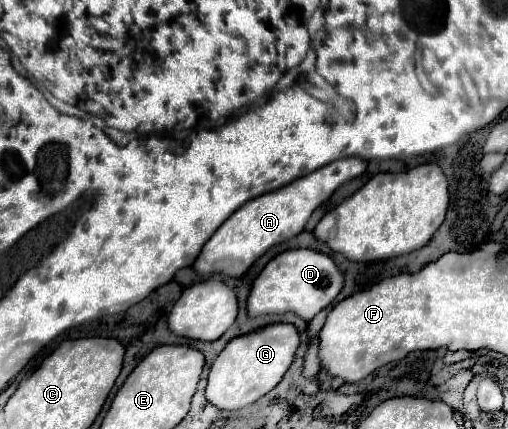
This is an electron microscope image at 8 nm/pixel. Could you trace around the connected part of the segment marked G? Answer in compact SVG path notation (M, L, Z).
M270 324L254 334L230 340L210 368L206 386L208 402L220 410L238 410L254 404L282 380L294 360L298 344L300 338L292 324Z

